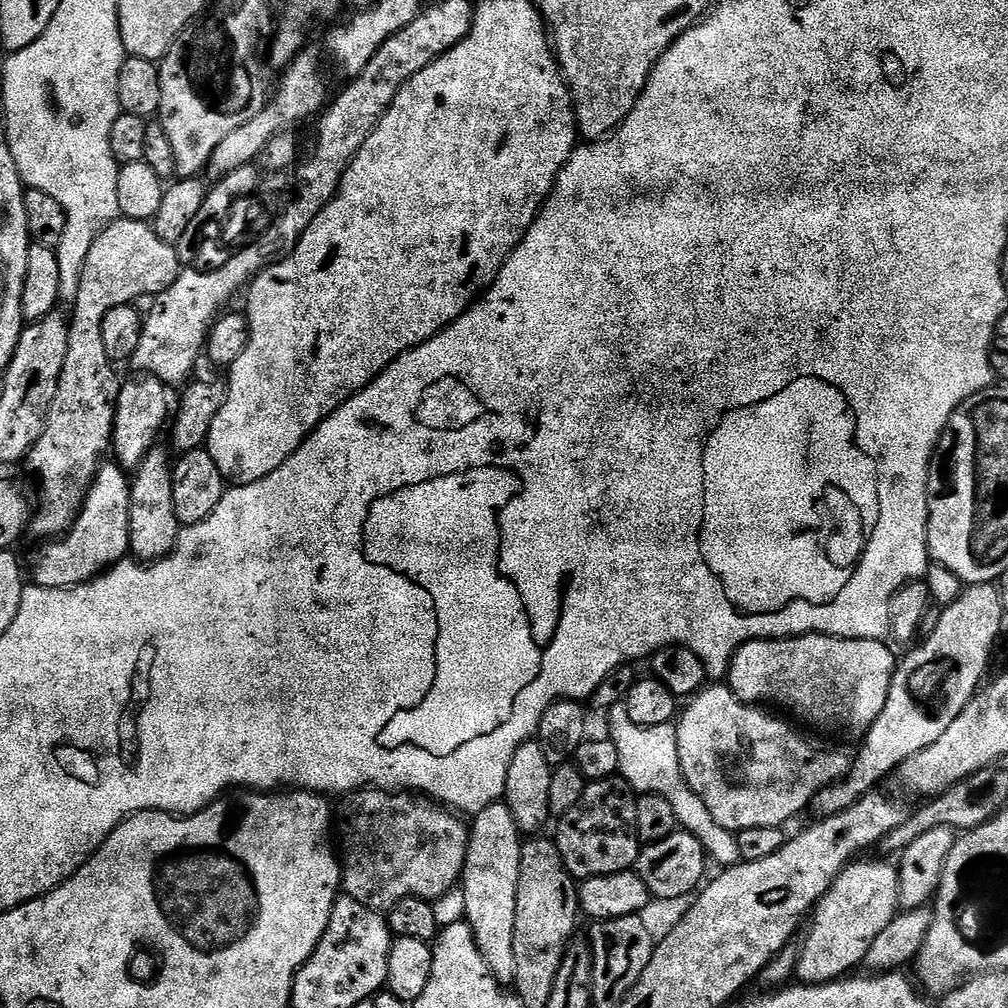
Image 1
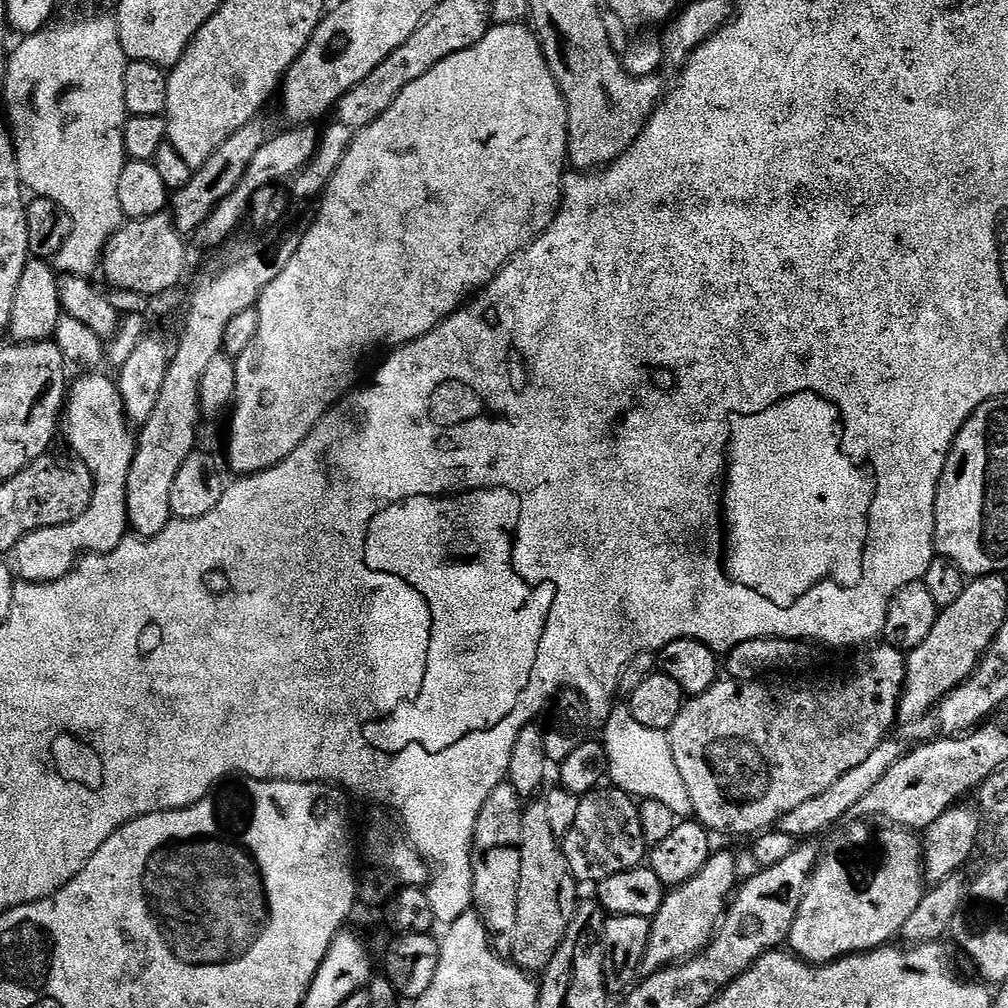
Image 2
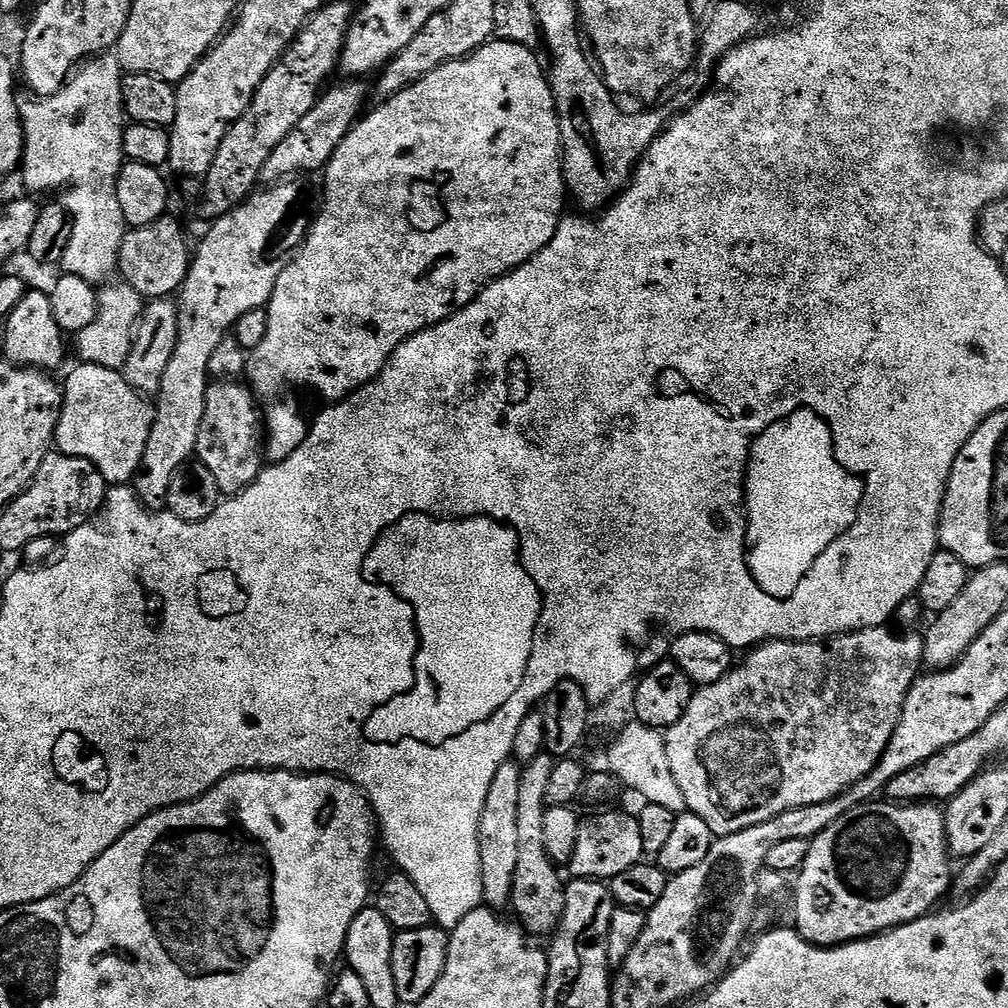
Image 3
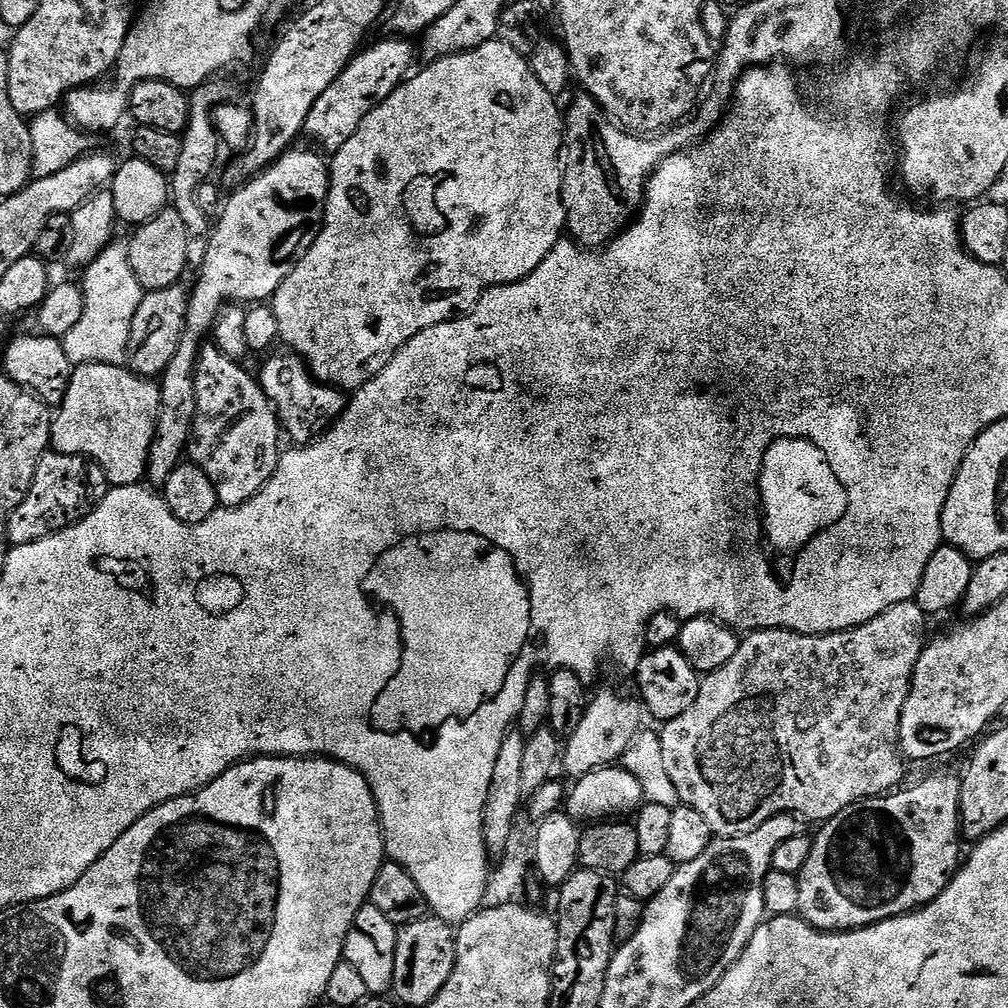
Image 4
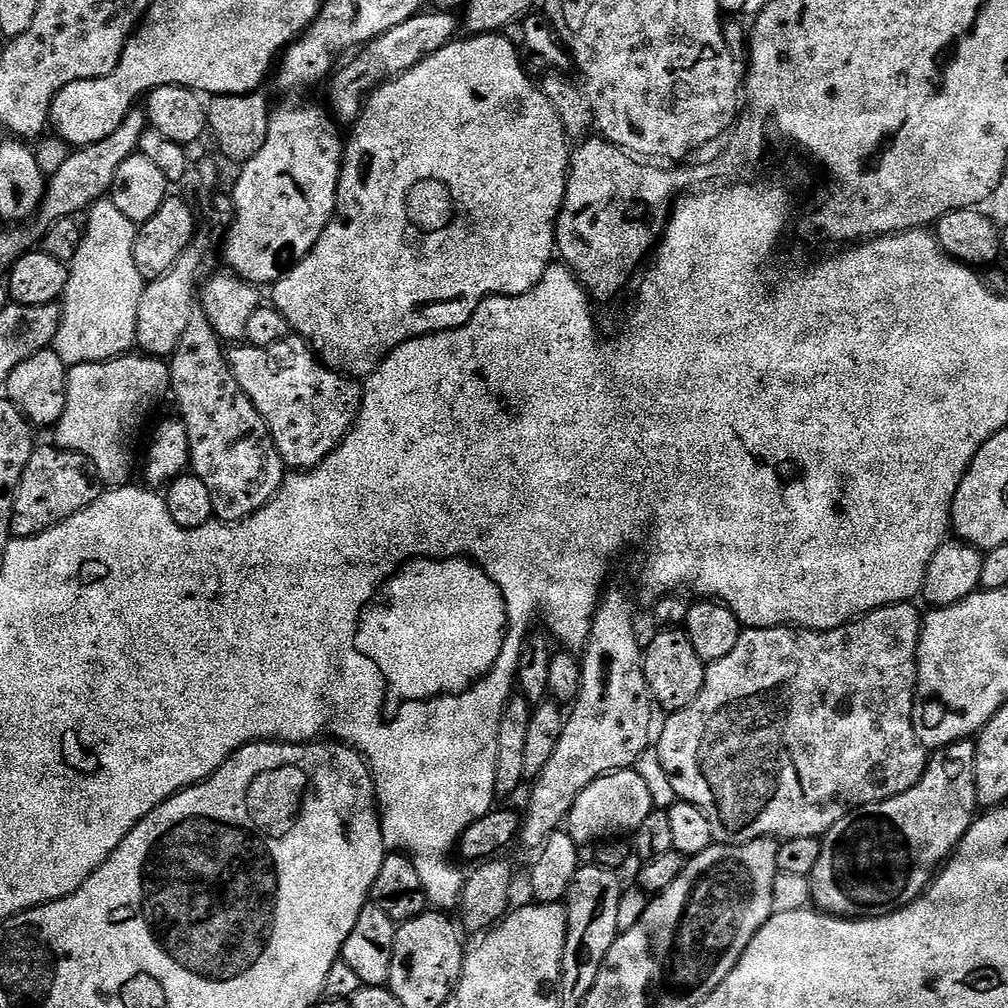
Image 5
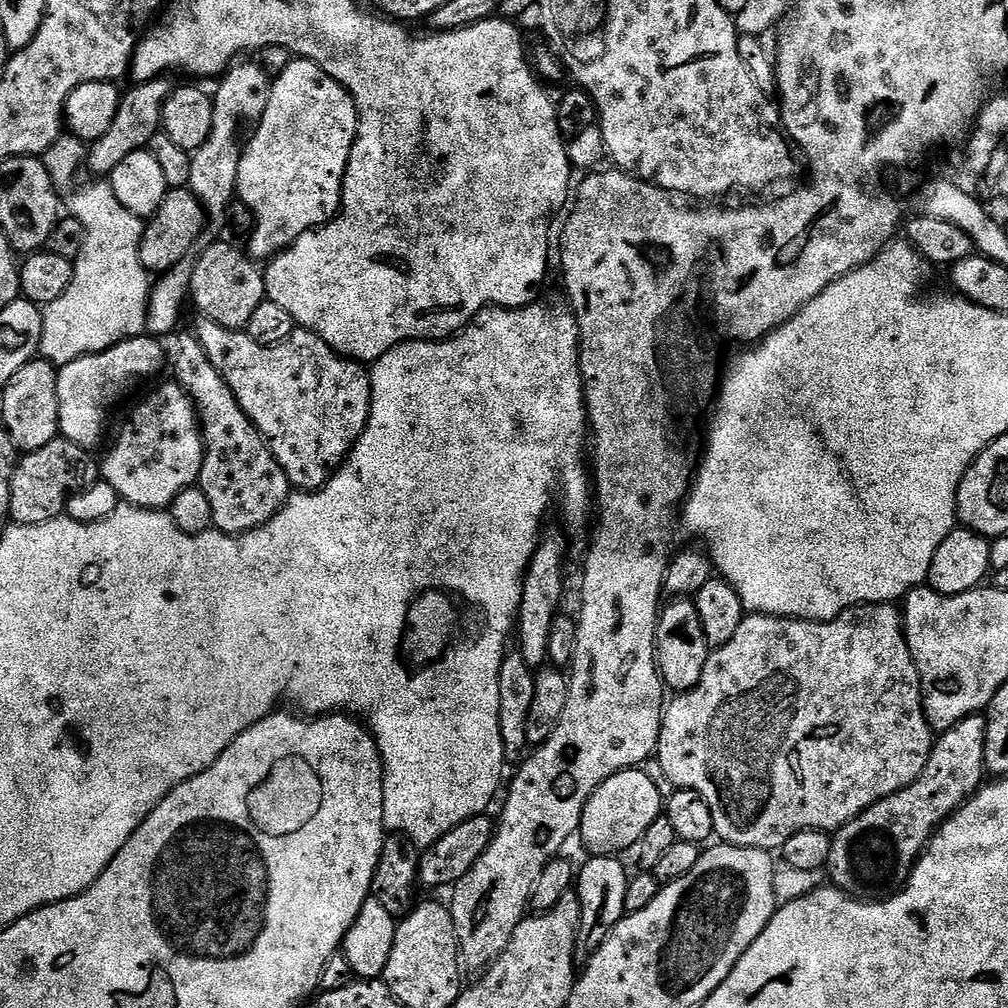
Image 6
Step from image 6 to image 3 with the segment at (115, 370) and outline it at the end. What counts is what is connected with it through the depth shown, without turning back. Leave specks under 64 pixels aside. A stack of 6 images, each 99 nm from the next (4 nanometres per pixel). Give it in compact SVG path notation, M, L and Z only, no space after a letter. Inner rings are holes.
M96 374L100 376L72 376L68 380L68 388L63 389L64 405L60 407L60 421L56 427L55 447L67 456L80 456L88 460L102 474L109 485L124 486L135 477L142 462L142 454L146 454L146 442L150 442L150 430L156 421L153 405L135 392L123 375Z

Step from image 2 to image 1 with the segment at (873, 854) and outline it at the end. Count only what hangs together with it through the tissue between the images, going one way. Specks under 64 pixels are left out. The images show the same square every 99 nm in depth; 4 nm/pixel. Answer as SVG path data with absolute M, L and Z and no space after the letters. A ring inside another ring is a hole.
M868 858L857 859L840 871L838 879L811 913L804 945L799 945L796 957L794 976L799 983L830 984L855 973L863 965L866 950L870 950L874 938L895 918L900 908L897 865L864 859Z

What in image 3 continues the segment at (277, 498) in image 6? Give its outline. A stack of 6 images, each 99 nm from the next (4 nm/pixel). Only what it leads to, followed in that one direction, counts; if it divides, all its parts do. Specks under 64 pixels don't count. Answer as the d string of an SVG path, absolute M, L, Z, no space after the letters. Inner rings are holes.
M232 378L209 383L204 398L194 456L206 466L206 470L210 470L210 474L214 474L214 482L218 482L218 490L225 497L236 496L255 482L266 464L262 409L251 387Z

